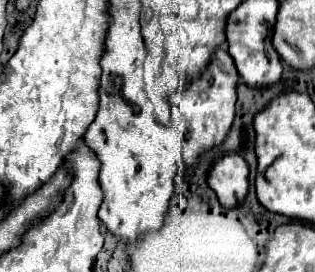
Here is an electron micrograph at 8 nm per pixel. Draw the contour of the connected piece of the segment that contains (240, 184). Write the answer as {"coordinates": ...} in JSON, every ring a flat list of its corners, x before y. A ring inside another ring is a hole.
{"coordinates":[[224,155,218,159,208,175,208,185,216,191,220,203,224,207,240,207,244,203,250,183,250,169,240,155]]}

